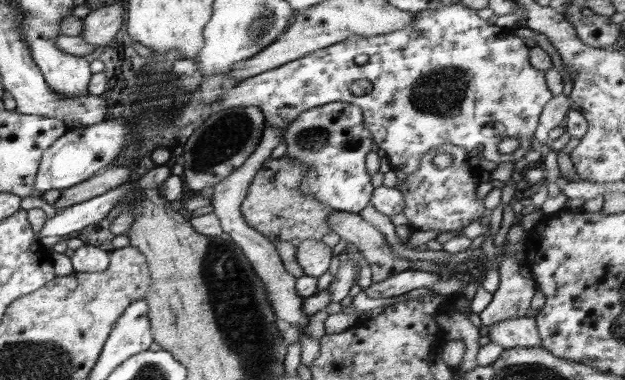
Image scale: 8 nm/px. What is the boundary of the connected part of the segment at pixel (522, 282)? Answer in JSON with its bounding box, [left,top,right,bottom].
[479,253,534,327]

